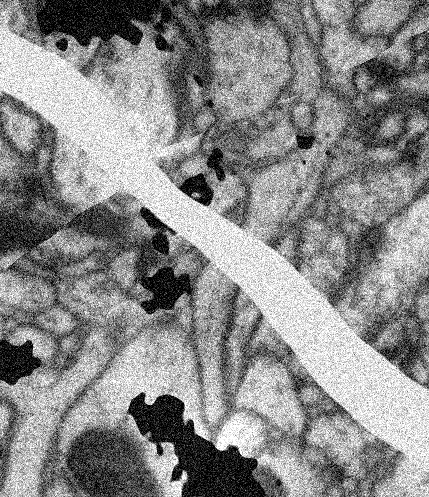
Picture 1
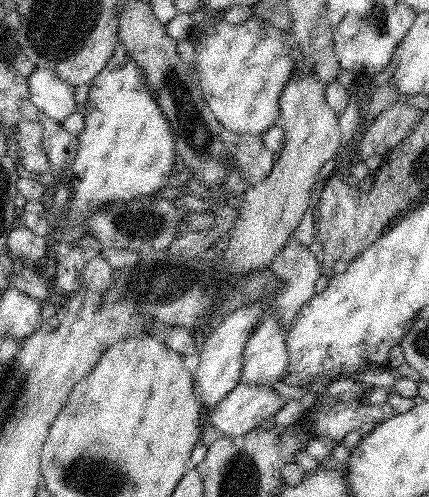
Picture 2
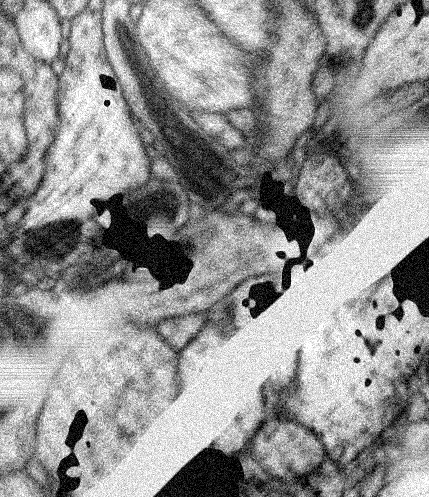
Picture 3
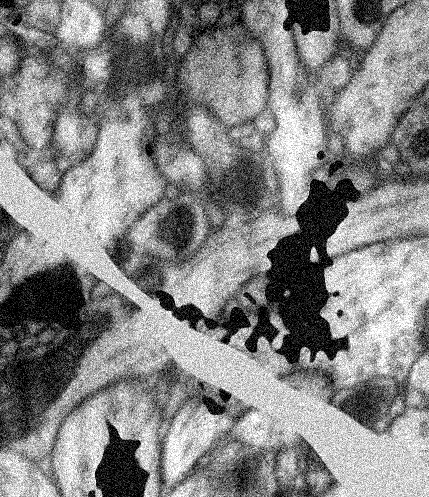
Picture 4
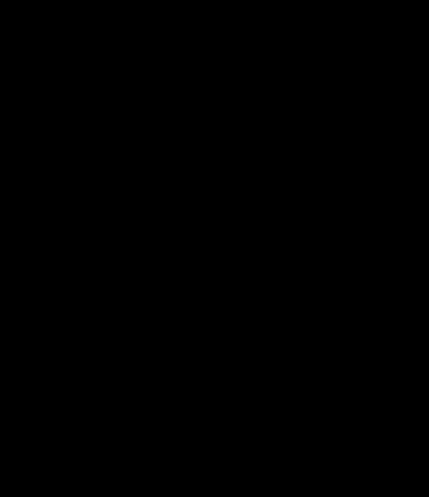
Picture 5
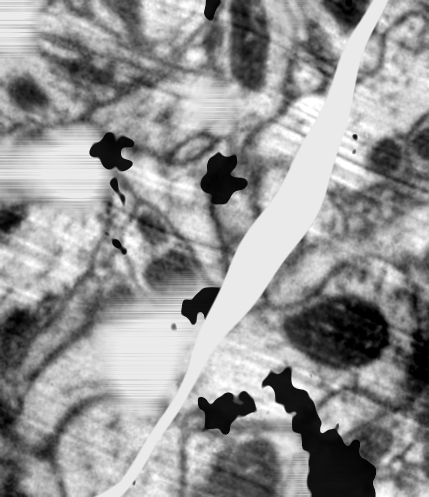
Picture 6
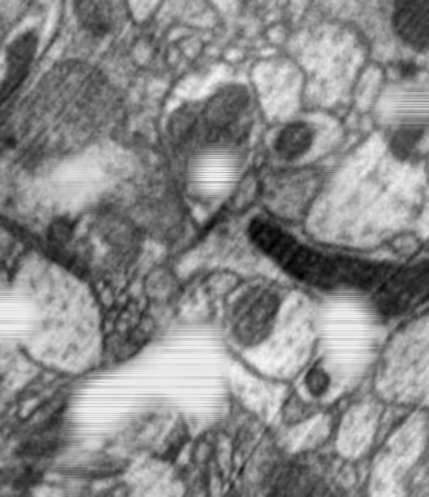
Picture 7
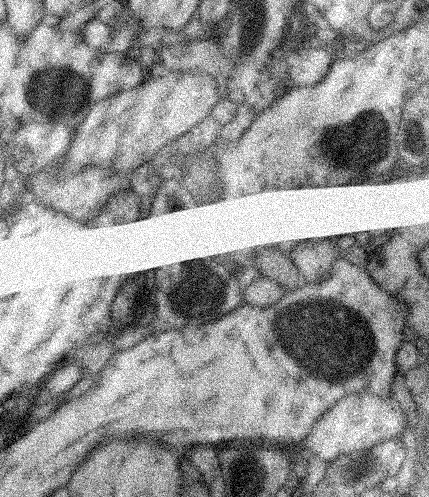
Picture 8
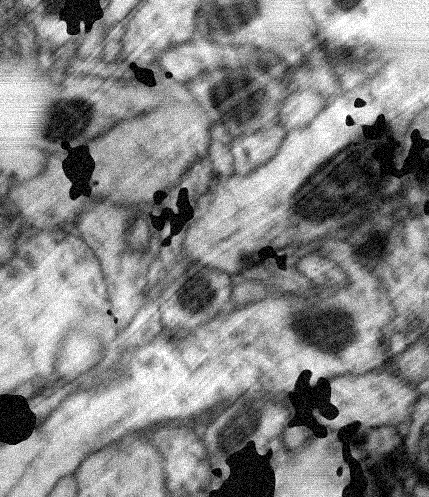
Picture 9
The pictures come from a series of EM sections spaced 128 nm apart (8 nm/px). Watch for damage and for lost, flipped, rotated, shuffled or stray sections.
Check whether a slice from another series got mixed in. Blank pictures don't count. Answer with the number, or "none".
7

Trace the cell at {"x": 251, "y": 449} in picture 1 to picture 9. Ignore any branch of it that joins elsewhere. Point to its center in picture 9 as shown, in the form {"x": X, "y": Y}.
{"x": 381, "y": 399}

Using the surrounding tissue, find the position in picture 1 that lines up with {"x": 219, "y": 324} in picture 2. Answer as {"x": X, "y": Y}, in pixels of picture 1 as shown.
{"x": 220, "y": 329}

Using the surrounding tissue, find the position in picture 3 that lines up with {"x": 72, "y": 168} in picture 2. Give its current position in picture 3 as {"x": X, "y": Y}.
{"x": 49, "y": 157}

